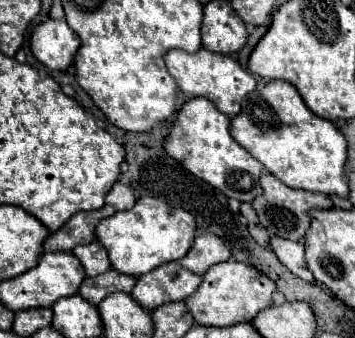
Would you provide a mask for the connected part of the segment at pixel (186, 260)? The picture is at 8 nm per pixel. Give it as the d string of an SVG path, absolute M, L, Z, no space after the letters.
M199 235L195 237L187 255L179 259L179 265L197 275L205 275L205 271L213 263L221 263L227 259L231 259L229 247L217 235Z

